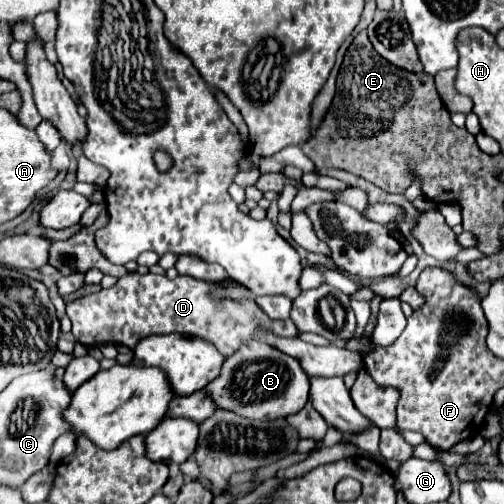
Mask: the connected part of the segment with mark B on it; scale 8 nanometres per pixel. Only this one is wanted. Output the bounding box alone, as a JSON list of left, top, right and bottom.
[206,342,308,420]

